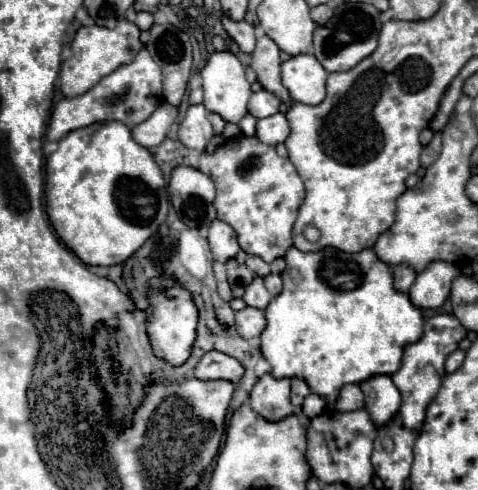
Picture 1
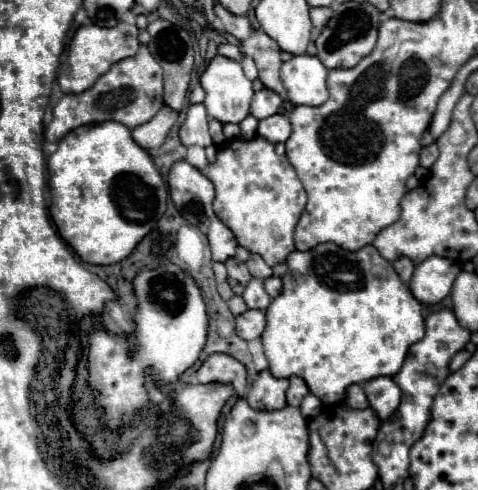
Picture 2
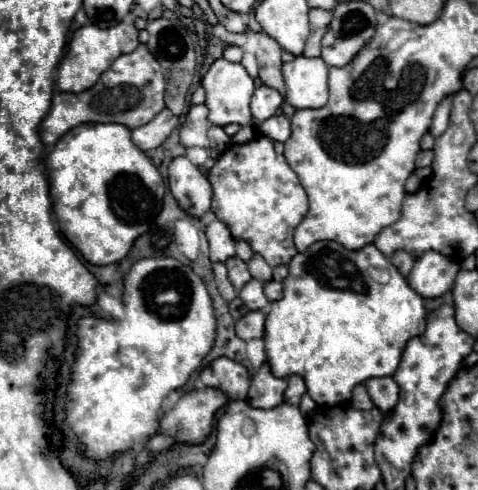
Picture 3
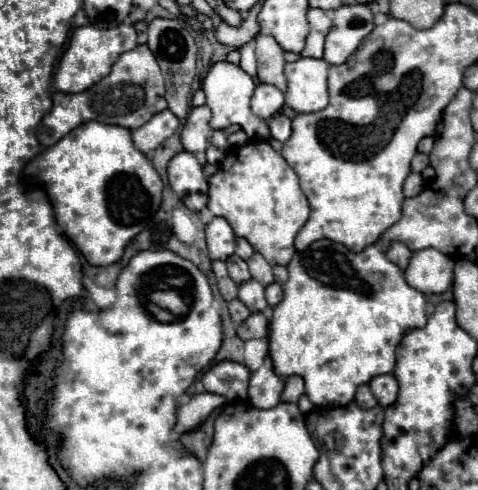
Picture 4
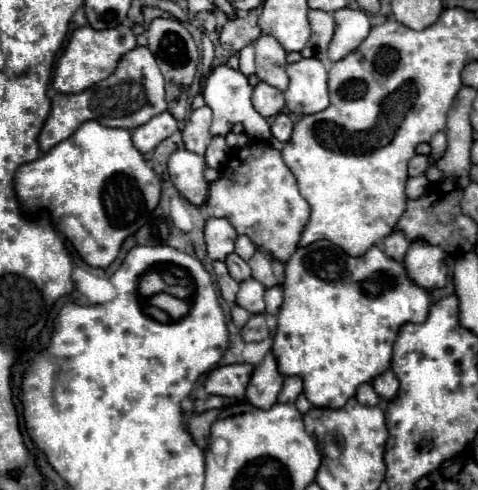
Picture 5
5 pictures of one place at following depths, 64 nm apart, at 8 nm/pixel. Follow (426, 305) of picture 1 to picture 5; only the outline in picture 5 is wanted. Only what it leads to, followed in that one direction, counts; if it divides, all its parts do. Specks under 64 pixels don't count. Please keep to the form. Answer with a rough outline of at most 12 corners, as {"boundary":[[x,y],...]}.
{"boundary":[[410,244],[408,278],[422,288],[444,288],[446,254],[438,246]]}

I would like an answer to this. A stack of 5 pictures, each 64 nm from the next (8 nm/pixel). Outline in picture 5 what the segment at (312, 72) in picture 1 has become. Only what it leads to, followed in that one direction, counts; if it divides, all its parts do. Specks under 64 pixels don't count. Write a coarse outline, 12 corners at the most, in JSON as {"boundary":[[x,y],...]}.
{"boundary":[[322,60],[288,64],[286,108],[314,114],[328,106]]}

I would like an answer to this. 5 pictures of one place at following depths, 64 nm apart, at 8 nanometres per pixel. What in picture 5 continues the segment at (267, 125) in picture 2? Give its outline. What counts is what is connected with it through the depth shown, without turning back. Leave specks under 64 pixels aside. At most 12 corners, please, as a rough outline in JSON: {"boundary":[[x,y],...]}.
{"boundary":[[278,114],[272,124],[272,136],[286,142],[292,136],[292,120]]}

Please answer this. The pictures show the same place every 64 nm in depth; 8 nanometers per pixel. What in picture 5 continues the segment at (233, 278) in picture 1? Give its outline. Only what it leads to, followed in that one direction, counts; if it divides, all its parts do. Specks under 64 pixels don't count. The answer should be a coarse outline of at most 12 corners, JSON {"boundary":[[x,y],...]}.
{"boundary":[[238,256],[226,258],[228,272],[234,280],[250,278],[250,266]]}

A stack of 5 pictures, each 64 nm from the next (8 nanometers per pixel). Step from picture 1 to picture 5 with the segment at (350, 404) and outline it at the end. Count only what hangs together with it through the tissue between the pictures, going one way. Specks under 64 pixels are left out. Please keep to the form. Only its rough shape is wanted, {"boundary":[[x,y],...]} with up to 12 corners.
{"boundary":[[362,384],[356,400],[364,406],[378,406],[380,396],[372,384]]}

